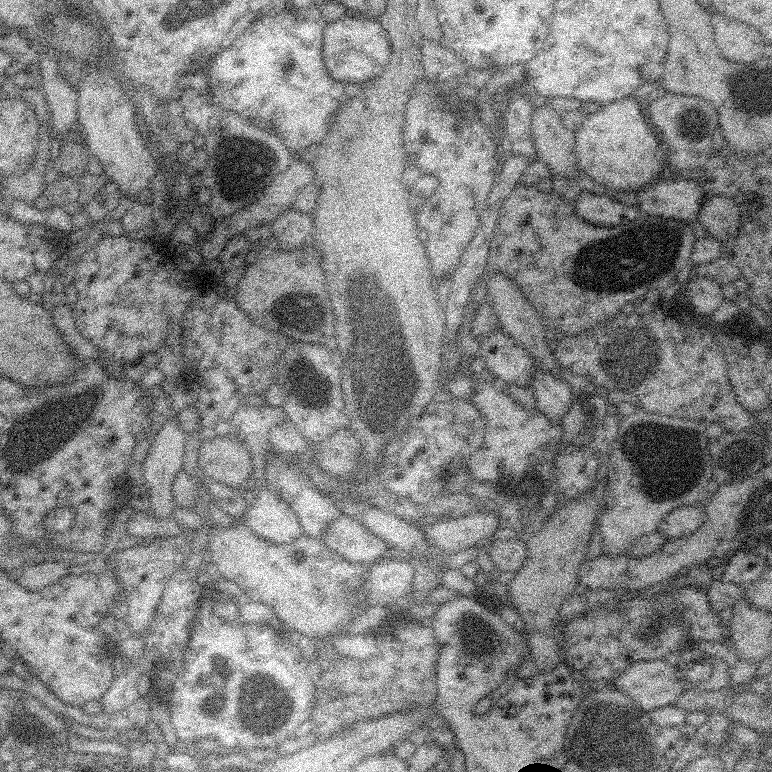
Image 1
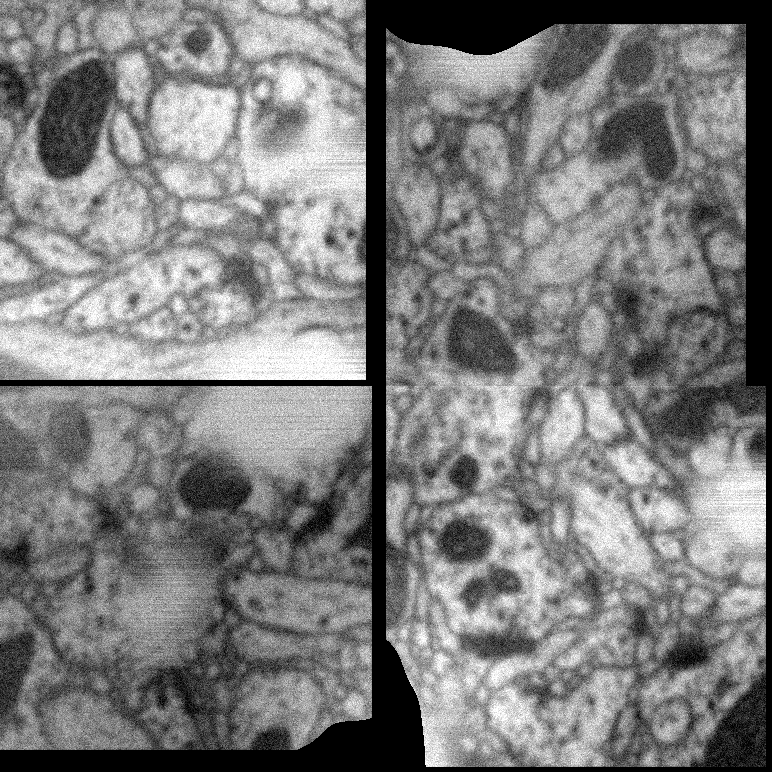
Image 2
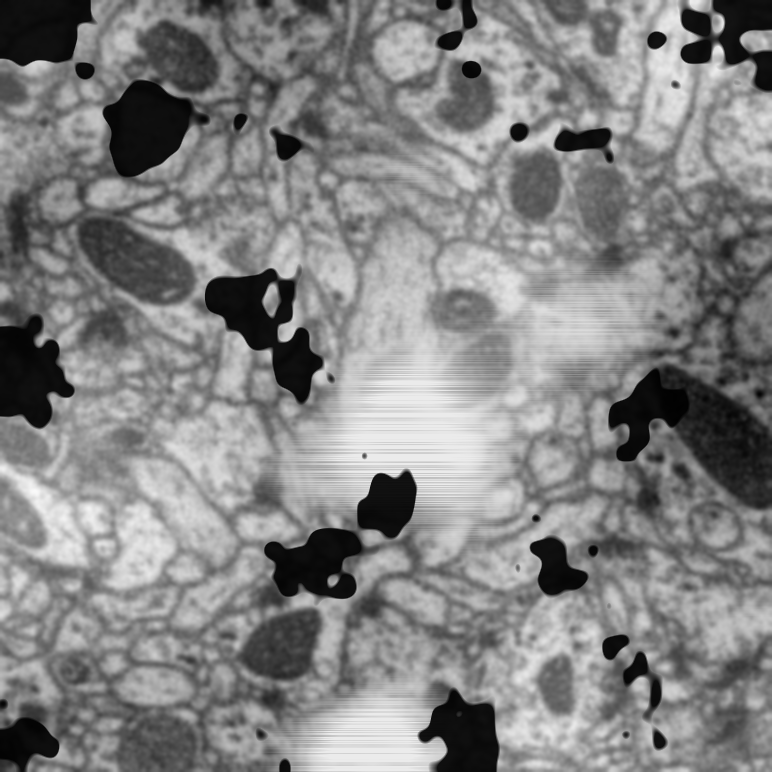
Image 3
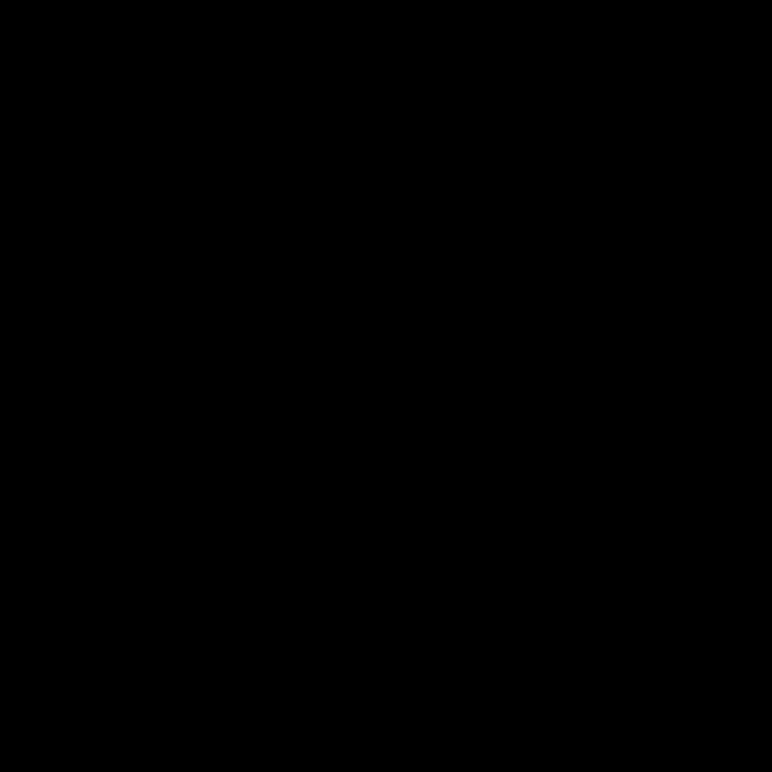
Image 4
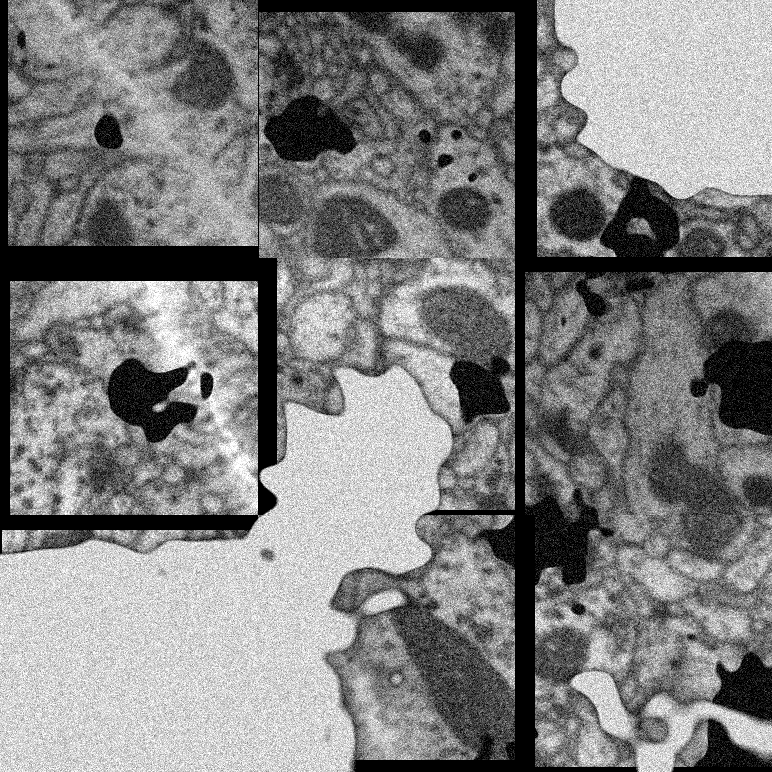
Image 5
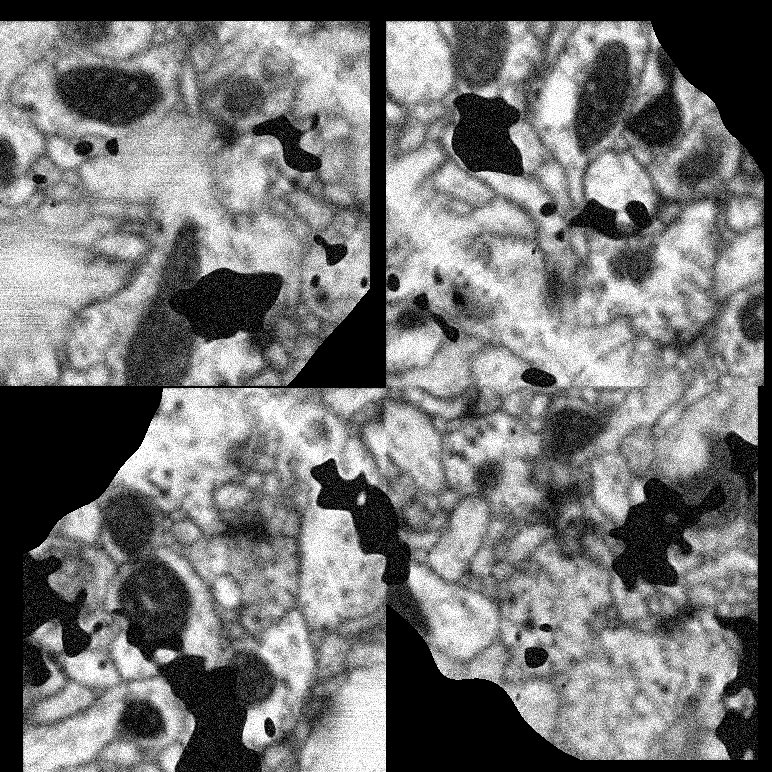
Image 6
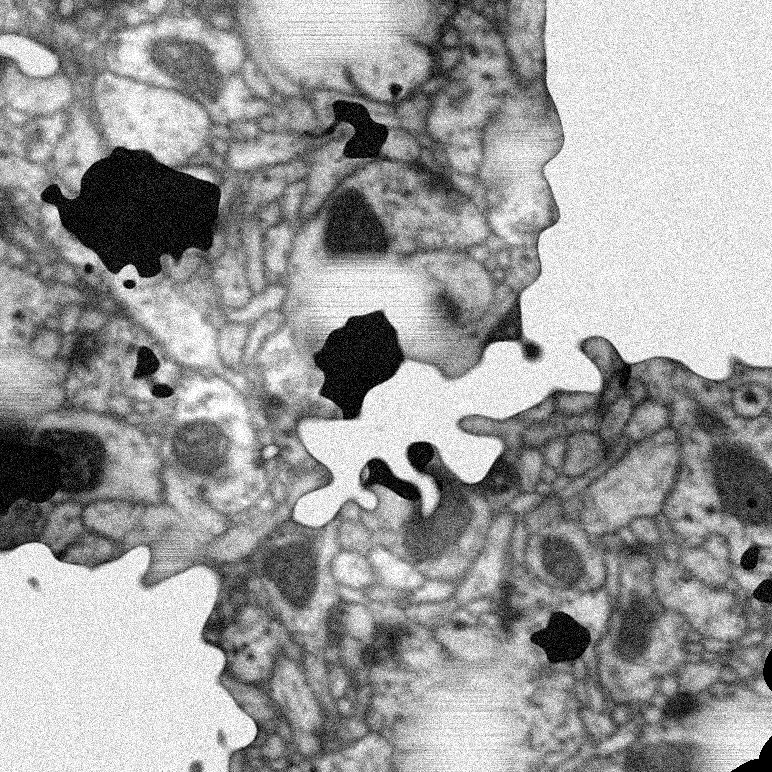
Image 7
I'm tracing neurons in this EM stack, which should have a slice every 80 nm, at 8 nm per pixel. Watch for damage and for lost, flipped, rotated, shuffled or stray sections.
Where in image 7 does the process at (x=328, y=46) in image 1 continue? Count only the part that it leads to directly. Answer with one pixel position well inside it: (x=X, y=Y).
(x=387, y=66)

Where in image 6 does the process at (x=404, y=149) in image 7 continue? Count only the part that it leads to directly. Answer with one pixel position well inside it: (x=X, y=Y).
(x=500, y=217)

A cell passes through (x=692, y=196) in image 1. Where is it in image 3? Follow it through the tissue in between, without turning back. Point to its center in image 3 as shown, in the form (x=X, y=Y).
(x=113, y=193)

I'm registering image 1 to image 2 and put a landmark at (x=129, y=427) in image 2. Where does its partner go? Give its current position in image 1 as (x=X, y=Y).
(x=304, y=251)

